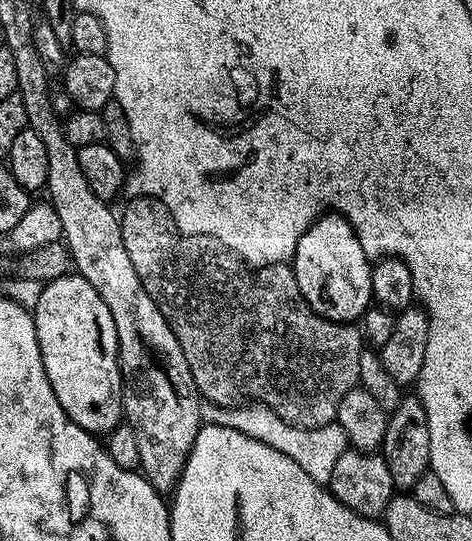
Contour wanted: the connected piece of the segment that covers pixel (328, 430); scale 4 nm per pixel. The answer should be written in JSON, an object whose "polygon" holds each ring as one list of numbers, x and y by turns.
{"polygon":[[254,401,249,405,251,405,250,411,240,411,244,409,239,406,213,410,214,413,210,416,211,422,238,429,238,433,246,433,246,437,254,437,254,441,262,441,270,445,270,449,286,453,286,457,296,462,309,477,314,477,316,483,327,485,330,477,334,477,334,465,338,462,338,457,342,457,342,453,350,447,346,433,339,423,333,421,323,429,305,429,287,423,285,419,278,417,269,407,259,402]]}

